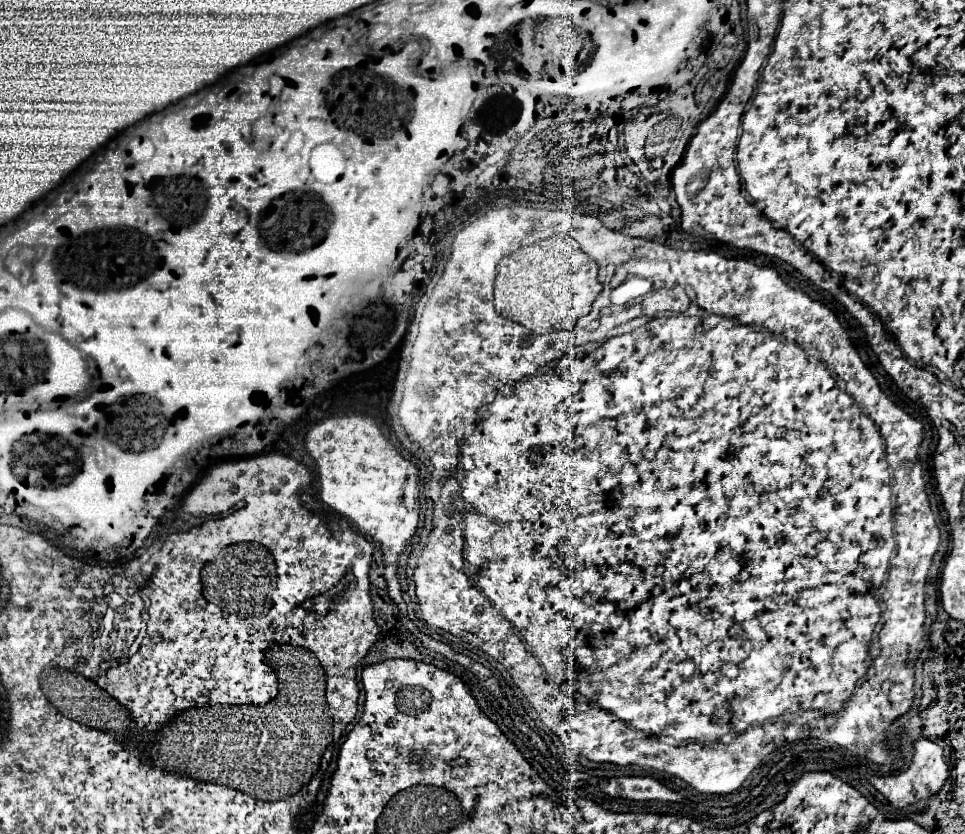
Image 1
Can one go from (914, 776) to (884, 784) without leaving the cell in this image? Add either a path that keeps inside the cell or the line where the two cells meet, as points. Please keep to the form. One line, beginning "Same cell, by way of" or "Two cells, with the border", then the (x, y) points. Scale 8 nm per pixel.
Same cell, by way of (899, 785)

